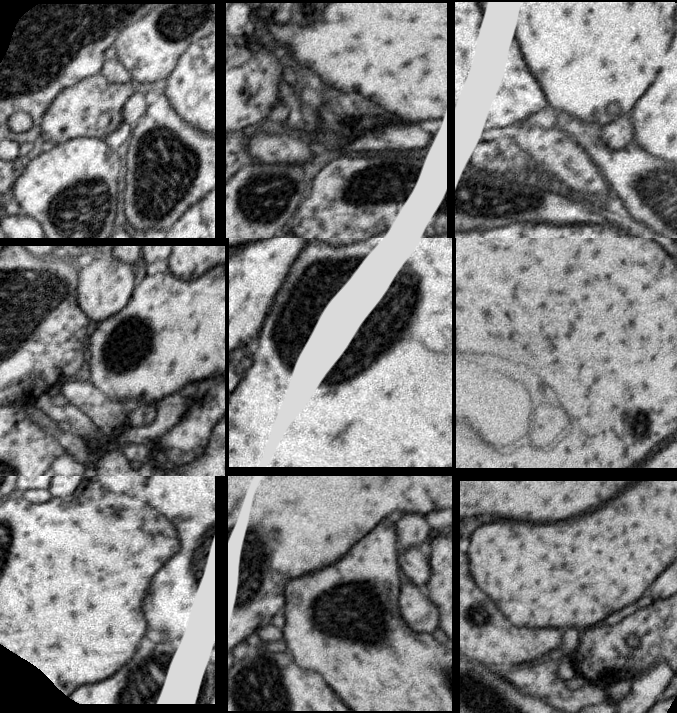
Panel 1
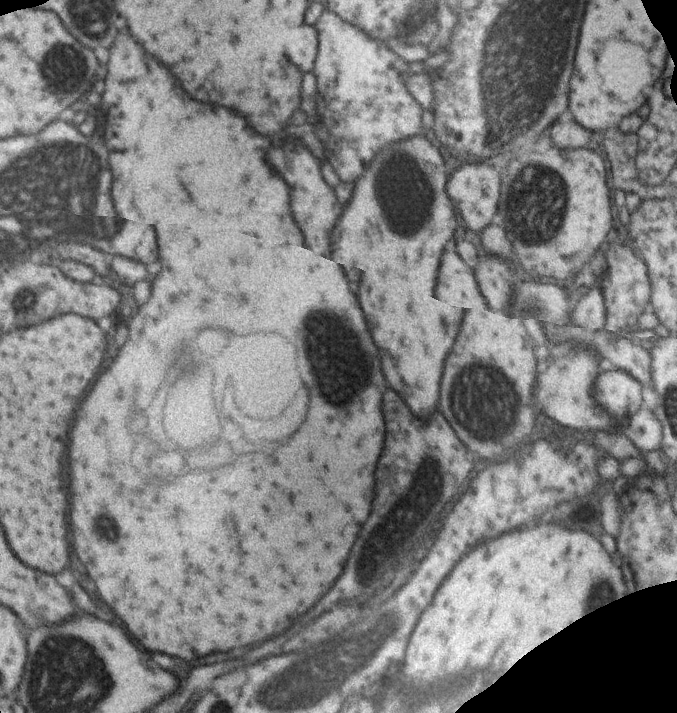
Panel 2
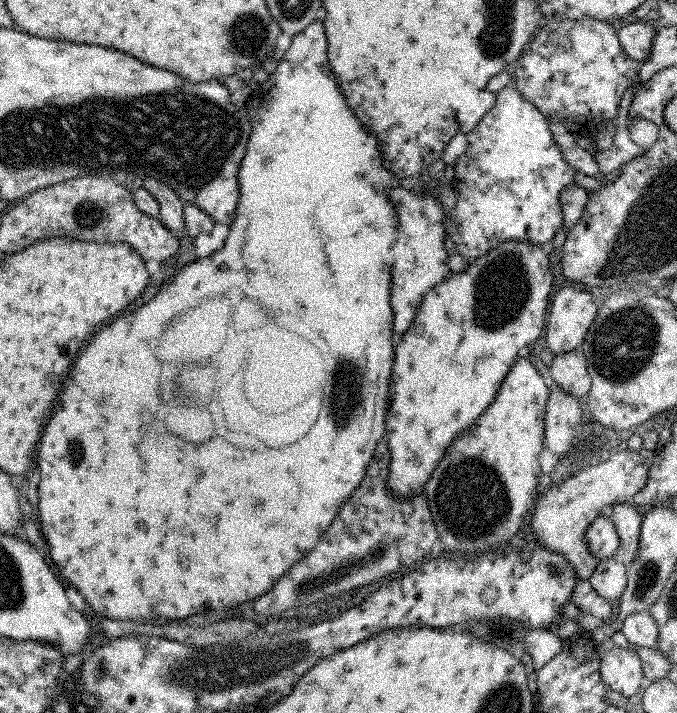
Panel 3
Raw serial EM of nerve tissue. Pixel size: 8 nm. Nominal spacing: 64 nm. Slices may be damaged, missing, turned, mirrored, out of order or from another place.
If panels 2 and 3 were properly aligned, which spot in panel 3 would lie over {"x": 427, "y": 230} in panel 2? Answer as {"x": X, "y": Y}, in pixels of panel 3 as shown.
{"x": 513, "y": 327}

